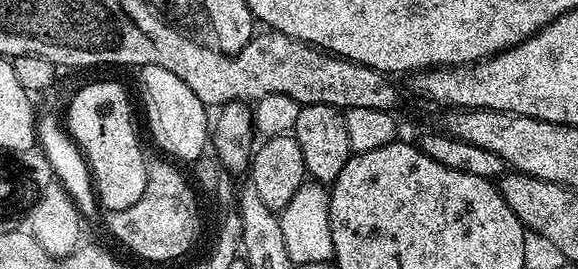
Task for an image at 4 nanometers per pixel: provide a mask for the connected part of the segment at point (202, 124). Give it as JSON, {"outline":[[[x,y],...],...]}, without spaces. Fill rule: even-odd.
{"outline":[[[159,65],[140,68],[139,75],[141,91],[145,94],[145,111],[149,114],[149,131],[154,141],[166,151],[162,151],[166,156],[192,165],[197,158],[206,154],[211,143],[211,115],[205,103],[199,101],[191,89],[187,89],[187,81],[179,81],[175,73],[159,69]]]}

